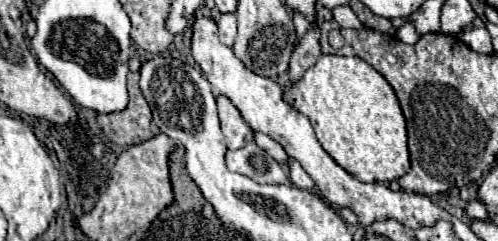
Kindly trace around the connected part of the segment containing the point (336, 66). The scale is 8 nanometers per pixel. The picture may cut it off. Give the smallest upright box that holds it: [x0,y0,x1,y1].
[284,56,410,182]

